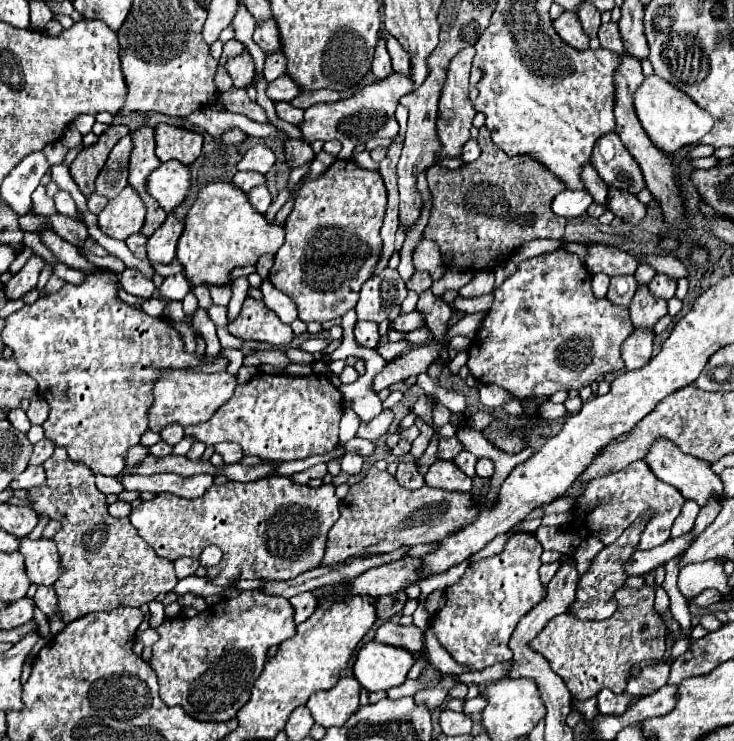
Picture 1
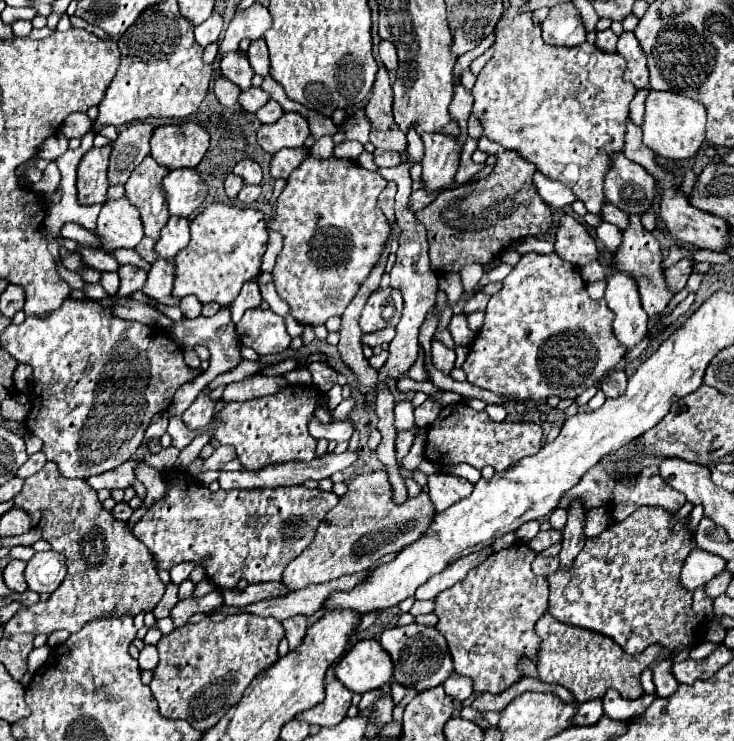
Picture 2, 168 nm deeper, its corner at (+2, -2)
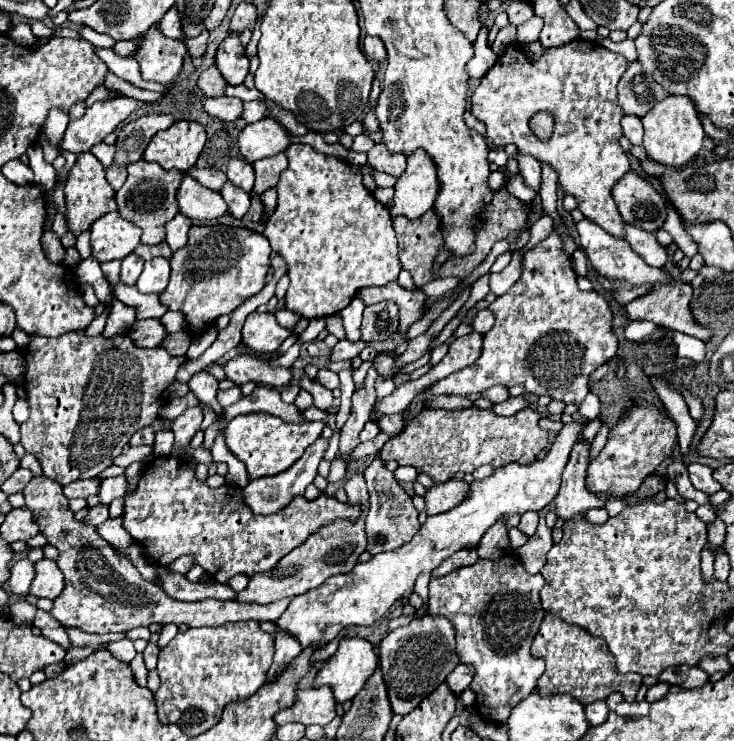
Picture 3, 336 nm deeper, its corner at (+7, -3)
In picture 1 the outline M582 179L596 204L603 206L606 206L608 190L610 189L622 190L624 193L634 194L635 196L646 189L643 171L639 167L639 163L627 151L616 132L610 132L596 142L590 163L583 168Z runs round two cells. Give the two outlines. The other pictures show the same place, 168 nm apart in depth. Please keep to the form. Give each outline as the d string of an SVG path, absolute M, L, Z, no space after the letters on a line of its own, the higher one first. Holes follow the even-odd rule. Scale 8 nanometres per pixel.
M616 132L604 135L594 146L590 163L610 189L634 194L646 189L643 171Z
M591 163L584 166L582 171L582 179L584 184L586 184L587 191L593 197L596 204L602 204L606 206L608 200L608 190L607 184L601 180L597 171L593 169Z

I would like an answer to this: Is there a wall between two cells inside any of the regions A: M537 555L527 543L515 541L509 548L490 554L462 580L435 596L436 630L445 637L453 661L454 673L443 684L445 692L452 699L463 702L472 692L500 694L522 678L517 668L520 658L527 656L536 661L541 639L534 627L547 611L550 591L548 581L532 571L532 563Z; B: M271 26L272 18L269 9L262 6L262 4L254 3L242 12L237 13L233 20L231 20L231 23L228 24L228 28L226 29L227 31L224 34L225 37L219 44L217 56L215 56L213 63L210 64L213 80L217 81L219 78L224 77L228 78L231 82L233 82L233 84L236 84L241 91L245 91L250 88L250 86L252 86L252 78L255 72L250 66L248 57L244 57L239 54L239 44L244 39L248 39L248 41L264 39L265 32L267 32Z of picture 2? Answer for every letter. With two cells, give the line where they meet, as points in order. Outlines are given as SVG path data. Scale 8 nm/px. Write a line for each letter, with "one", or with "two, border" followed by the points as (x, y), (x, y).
A: two, border (454, 673), (466, 676), (472, 682), (471, 689), (473, 691)
B: two, border (237, 51), (229, 51), (219, 61), (219, 70), (222, 76)

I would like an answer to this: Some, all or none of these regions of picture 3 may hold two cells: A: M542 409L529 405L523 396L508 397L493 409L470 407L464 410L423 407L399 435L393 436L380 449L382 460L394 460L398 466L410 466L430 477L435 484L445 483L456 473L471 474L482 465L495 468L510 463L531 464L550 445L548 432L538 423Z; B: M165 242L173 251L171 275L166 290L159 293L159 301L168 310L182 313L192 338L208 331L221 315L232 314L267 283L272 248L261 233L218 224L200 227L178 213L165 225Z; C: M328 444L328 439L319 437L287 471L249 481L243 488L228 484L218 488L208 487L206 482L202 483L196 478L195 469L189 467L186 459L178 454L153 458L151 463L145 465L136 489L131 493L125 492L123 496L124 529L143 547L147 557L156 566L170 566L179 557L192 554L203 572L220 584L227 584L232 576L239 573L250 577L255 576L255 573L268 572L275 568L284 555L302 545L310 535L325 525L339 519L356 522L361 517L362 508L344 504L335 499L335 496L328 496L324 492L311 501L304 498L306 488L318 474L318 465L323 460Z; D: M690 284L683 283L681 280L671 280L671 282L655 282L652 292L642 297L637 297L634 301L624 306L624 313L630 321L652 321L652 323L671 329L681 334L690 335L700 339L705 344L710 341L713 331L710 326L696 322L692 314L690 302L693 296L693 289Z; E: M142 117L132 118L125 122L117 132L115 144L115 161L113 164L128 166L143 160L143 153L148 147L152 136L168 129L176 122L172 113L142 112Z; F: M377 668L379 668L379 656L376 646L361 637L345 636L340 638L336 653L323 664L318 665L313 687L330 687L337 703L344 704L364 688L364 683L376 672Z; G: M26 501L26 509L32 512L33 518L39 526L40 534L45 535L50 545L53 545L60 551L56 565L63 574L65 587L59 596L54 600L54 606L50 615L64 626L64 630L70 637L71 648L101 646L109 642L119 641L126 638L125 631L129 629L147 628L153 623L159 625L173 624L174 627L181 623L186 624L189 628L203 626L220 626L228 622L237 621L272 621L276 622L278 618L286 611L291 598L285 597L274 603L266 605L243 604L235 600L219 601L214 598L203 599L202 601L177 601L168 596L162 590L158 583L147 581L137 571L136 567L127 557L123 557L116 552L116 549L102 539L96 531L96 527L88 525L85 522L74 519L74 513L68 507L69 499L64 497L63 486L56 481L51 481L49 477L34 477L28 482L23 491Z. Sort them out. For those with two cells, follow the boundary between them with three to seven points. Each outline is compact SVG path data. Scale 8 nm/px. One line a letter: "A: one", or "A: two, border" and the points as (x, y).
A: two, border (529, 405), (510, 415), (499, 415), (492, 410)
B: two, border (193, 226), (188, 230), (186, 243), (173, 252)
C: two, border (241, 488), (243, 502), (254, 513), (260, 514), (276, 512), (297, 495), (303, 496)
D: one
E: one
F: one
G: two, border (65, 627), (75, 626), (83, 631), (96, 634), (124, 632)

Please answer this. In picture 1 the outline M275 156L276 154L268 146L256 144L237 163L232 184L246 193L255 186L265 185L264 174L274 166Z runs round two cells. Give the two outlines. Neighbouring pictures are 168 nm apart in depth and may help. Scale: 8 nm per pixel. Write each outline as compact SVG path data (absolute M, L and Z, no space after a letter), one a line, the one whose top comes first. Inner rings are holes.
M256 144L251 148L241 161L237 163L236 171L252 171L259 174L267 174L275 164L276 154L268 146Z
M236 171L232 178L232 184L246 193L255 186L265 185L265 181L264 175L252 171Z

